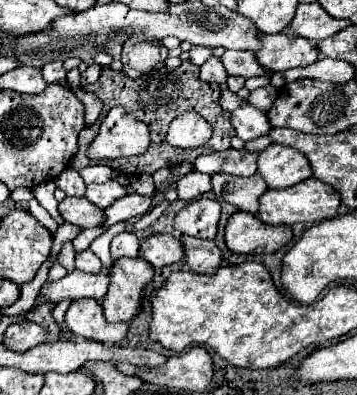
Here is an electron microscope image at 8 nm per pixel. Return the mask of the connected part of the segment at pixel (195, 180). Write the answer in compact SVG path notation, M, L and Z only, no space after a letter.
M197 170L185 174L177 180L177 196L187 202L199 198L201 194L205 194L209 190L211 190L211 176L201 174Z

